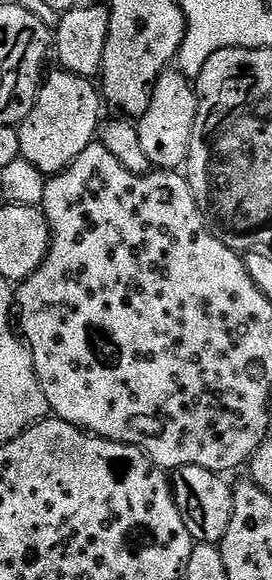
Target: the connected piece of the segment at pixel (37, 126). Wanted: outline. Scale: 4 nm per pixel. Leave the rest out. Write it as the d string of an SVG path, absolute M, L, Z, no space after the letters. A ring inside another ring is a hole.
M48 71L44 75L42 84L39 85L39 93L33 110L29 110L27 117L17 126L21 134L22 159L33 162L33 166L37 166L37 170L41 170L43 175L48 178L66 170L73 162L73 158L77 158L77 154L81 154L81 150L96 143L101 117L104 115L102 112L103 108L105 109L105 101L100 89L96 85L94 88L91 84L94 83L88 77L78 76L72 72Z

